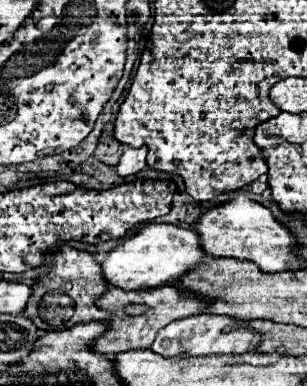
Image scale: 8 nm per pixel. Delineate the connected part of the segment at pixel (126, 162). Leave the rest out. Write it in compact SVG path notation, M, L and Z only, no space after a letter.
M127 146L119 164L115 166L117 174L123 178L137 174L139 170L145 168L145 156L147 156L147 146L143 146L143 148L129 148Z

